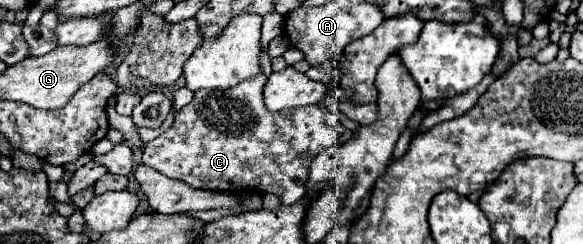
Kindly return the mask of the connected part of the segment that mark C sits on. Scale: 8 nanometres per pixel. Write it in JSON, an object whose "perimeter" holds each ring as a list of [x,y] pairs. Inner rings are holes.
{"perimeter":[[[252,76],[242,84],[226,90],[198,90],[194,100],[174,116],[174,124],[158,138],[146,142],[142,162],[168,178],[182,180],[192,188],[218,192],[256,192],[274,194],[282,204],[294,204],[306,196],[308,166],[314,156],[334,142],[344,142],[350,130],[324,104],[292,108],[284,112],[270,112],[262,98],[266,76]]]}

